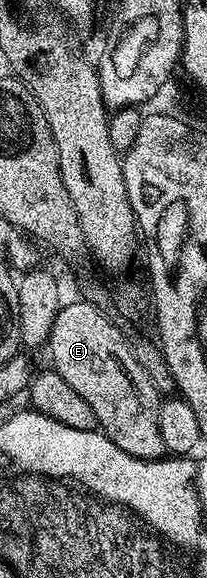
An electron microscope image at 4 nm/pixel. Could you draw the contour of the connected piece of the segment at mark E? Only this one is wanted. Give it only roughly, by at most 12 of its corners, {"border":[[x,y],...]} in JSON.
{"border":[[62,303],[52,371],[119,450],[159,460],[162,397],[95,305]]}

